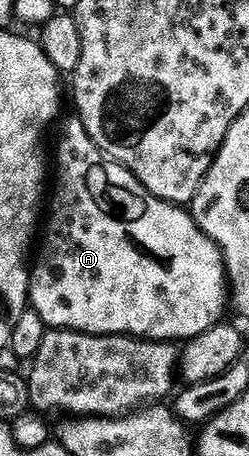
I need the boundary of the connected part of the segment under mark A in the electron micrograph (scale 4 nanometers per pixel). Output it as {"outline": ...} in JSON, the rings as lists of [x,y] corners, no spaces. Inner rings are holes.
{"outline":[[[72,118],[64,124],[64,129],[60,132],[60,137],[56,140],[56,164],[54,160],[54,180],[56,176],[56,189],[51,189],[50,200],[52,196],[52,209],[47,209],[46,212],[46,223],[42,228],[42,239],[38,244],[38,251],[34,256],[34,263],[30,268],[30,275],[28,278],[28,303],[30,305],[31,311],[37,312],[42,318],[42,322],[49,329],[52,330],[67,330],[70,332],[89,332],[91,336],[135,336],[137,338],[143,338],[145,340],[159,340],[161,342],[187,342],[194,339],[198,334],[202,334],[206,330],[210,330],[215,324],[221,323],[225,319],[224,308],[226,312],[226,305],[230,300],[230,289],[228,287],[228,277],[224,271],[224,255],[220,253],[220,248],[217,246],[213,240],[211,240],[204,232],[201,230],[196,223],[192,220],[191,211],[185,210],[179,204],[167,204],[165,200],[160,200],[157,196],[151,196],[146,189],[141,186],[135,175],[132,172],[126,170],[120,164],[116,163],[114,160],[109,160],[96,143],[90,138],[90,134],[86,134],[84,129],[84,123],[79,118]]]}

